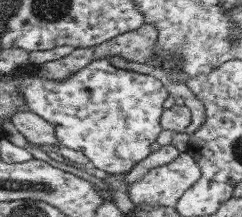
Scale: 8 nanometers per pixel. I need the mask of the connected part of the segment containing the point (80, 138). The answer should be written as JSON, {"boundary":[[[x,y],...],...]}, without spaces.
{"boundary":[[[106,58],[91,61],[86,67],[83,67],[82,70],[77,71],[75,74],[72,74],[70,77],[64,78],[63,80],[49,80],[48,78],[38,77],[36,74],[29,75],[26,78],[20,76],[19,79],[19,93],[23,95],[25,106],[28,107],[32,113],[36,113],[36,115],[39,115],[42,119],[45,119],[50,123],[50,125],[54,126],[54,133],[56,134],[60,146],[66,146],[70,149],[82,152],[89,159],[90,165],[102,169],[102,171],[107,171],[109,174],[128,173],[139,161],[148,157],[150,152],[152,152],[150,150],[150,145],[156,141],[156,138],[160,135],[160,131],[163,130],[161,129],[159,122],[164,111],[162,103],[164,103],[169,96],[165,85],[153,75],[116,68],[110,64]]]}

